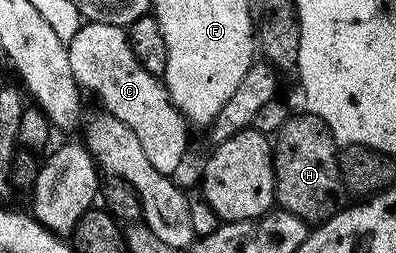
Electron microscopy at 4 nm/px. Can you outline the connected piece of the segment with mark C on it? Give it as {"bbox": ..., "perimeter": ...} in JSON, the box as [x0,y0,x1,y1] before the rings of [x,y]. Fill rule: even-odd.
{"bbox":[67,21,190,176],"perimeter":[[[86,21],[77,29],[75,36],[67,45],[71,72],[82,91],[89,93],[90,90],[91,93],[97,94],[98,100],[105,105],[104,113],[115,116],[123,124],[127,124],[127,128],[131,128],[135,136],[139,136],[139,144],[143,144],[143,152],[147,152],[147,160],[151,160],[151,164],[155,164],[159,172],[170,176],[176,175],[176,170],[180,168],[181,161],[185,158],[185,145],[189,142],[190,127],[187,125],[185,115],[171,100],[164,81],[158,75],[147,72],[147,68],[143,68],[139,60],[135,60],[135,52],[131,52],[128,33],[120,26]]]}

